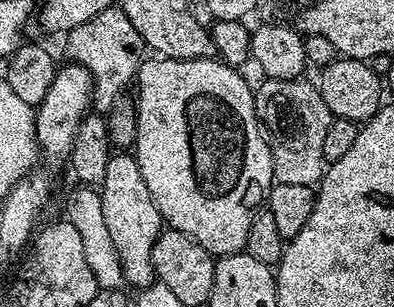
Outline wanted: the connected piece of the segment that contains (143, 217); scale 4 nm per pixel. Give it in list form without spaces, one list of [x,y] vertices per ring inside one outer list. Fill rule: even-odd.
[[[117,152],[110,157],[99,193],[103,206],[103,221],[107,224],[107,236],[111,236],[111,244],[117,253],[122,279],[137,286],[136,288],[154,285],[151,252],[155,248],[155,240],[163,229],[163,219],[155,208],[155,200],[151,200],[151,192],[147,192],[143,172],[132,153]]]

